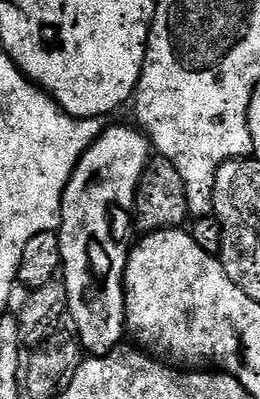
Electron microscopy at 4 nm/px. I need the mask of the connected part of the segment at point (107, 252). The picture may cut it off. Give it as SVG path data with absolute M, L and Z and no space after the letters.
M112 127L106 128L101 132L98 140L84 153L80 158L80 164L76 166L75 172L72 173L72 179L64 192L64 208L62 210L62 224L58 230L60 239L60 257L62 260L62 284L66 292L68 292L68 302L70 303L70 311L74 315L74 323L76 330L80 333L80 344L85 350L89 349L92 357L107 357L113 352L112 349L120 340L123 339L124 333L126 337L126 326L128 324L128 308L126 307L126 299L124 298L126 286L124 284L124 273L128 269L128 258L130 256L130 241L128 245L128 236L132 233L132 221L134 225L134 217L128 212L135 210L138 205L138 194L140 191L140 180L142 175L149 168L150 155L152 156L151 142L147 136L137 128L130 127Z

